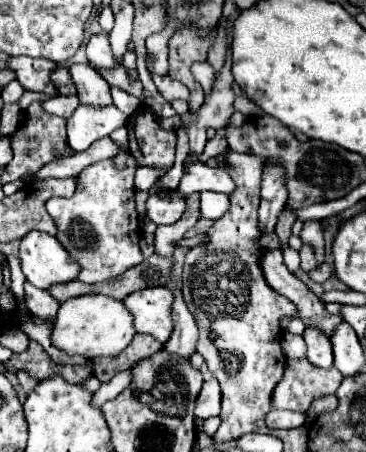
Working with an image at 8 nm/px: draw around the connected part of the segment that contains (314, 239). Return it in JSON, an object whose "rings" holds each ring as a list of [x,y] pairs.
{"rings":[[[307,220],[303,224],[303,230],[301,230],[299,236],[301,236],[303,244],[311,244],[315,248],[317,260],[325,258],[325,252],[323,252],[323,230],[321,230],[319,220]]]}

